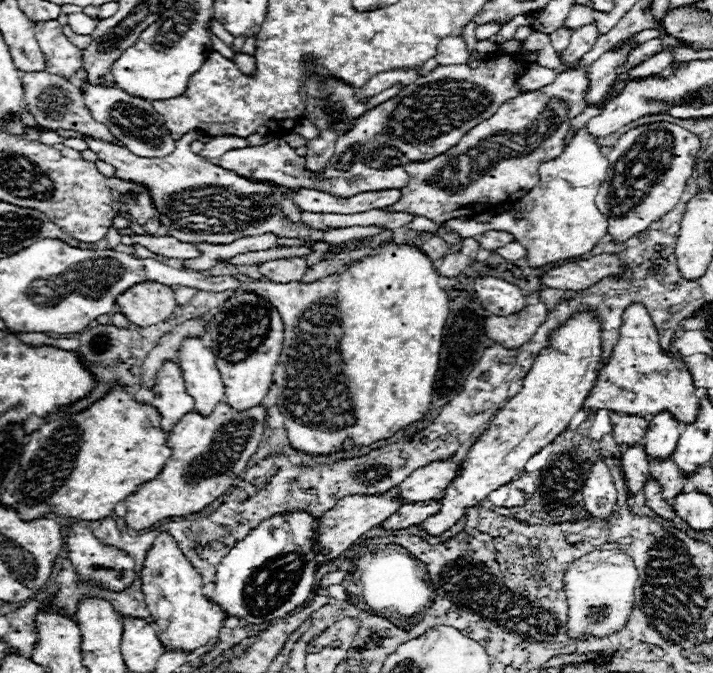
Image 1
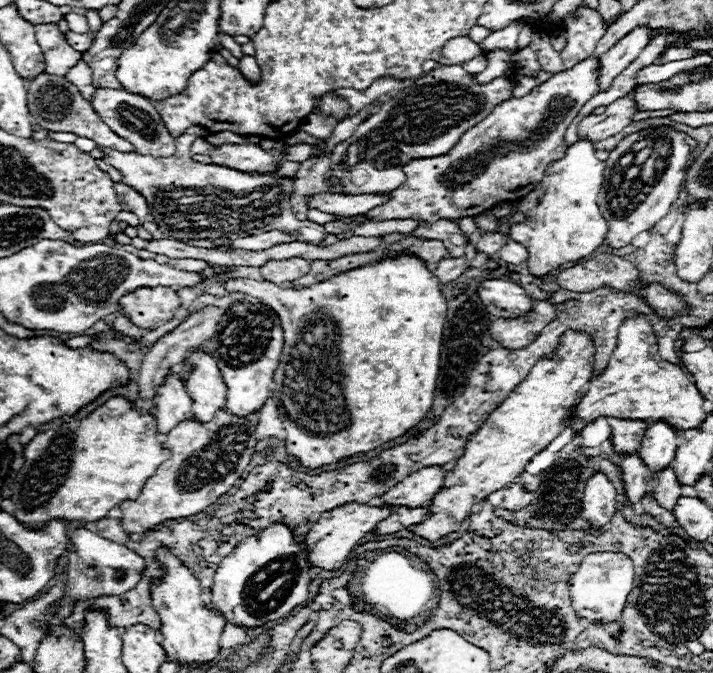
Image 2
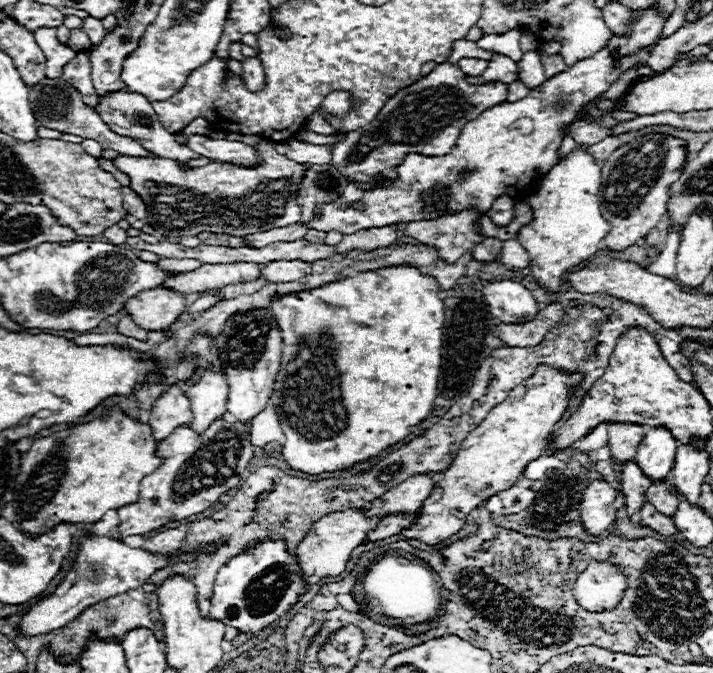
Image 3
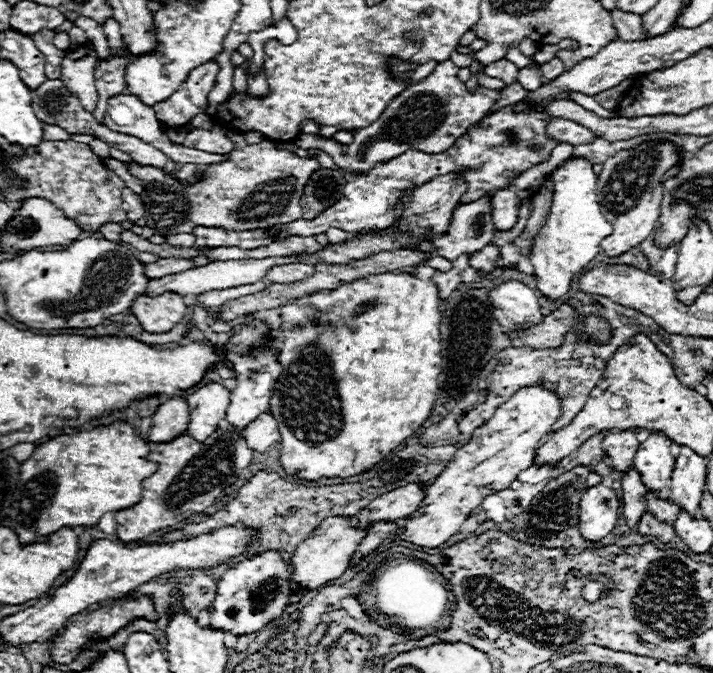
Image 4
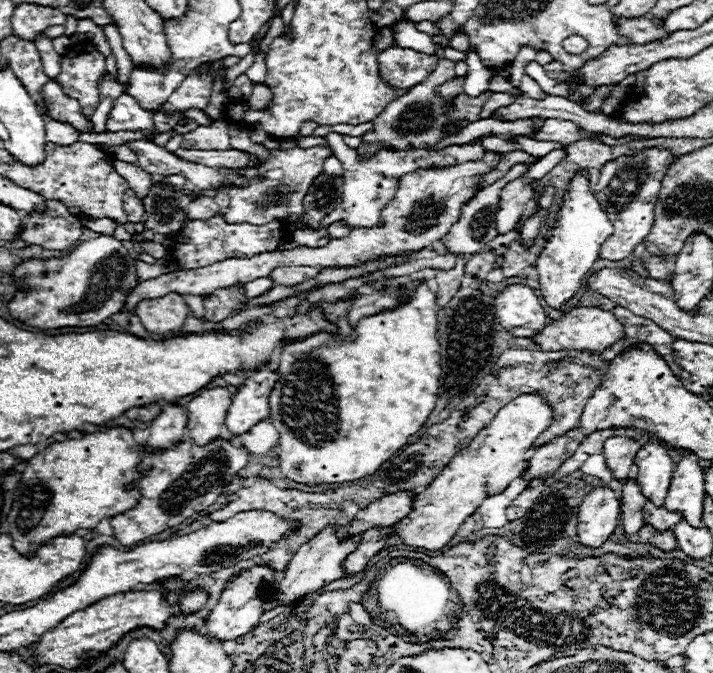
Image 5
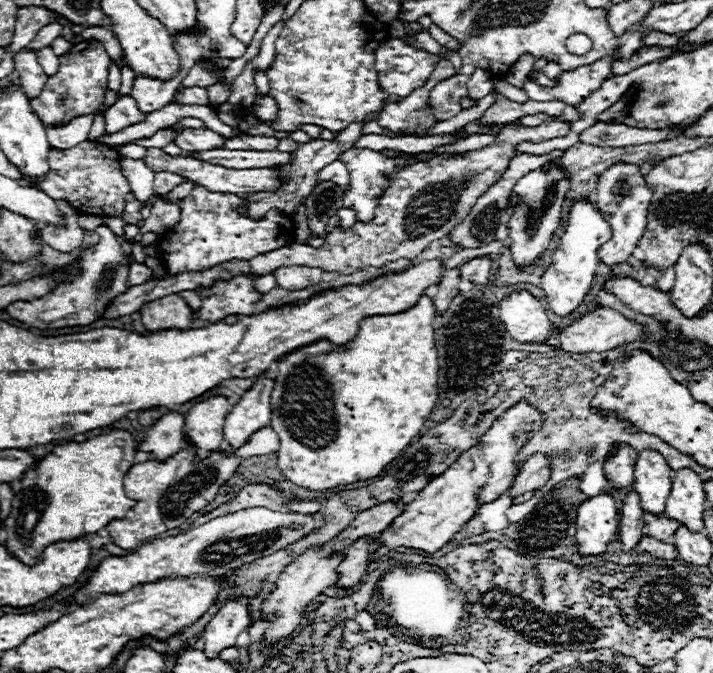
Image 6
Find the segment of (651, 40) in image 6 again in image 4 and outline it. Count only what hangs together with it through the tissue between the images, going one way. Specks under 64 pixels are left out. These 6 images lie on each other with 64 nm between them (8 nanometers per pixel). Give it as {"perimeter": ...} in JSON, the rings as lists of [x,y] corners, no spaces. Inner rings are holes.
{"perimeter":[[[612,10],[612,22],[614,22],[614,28],[616,28],[620,40],[630,40],[630,42],[646,40],[646,32],[642,28],[640,16],[622,12],[622,10]]]}

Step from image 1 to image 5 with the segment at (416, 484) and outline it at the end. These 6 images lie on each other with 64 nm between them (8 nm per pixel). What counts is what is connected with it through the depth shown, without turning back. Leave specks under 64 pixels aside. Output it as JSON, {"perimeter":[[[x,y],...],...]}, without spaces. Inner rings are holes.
{"perimeter":[[[396,492],[368,504],[366,508],[362,508],[362,512],[358,512],[358,516],[350,522],[342,536],[360,536],[370,528],[388,528],[396,524],[410,512],[412,500],[414,498],[410,492]]]}

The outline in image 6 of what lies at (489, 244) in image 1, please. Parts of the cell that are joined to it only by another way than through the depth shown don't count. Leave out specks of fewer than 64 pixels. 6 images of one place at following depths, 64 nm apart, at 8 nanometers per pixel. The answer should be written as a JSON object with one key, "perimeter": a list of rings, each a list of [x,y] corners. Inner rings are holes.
{"perimeter":[[[488,256],[474,258],[474,260],[468,260],[464,266],[460,266],[460,276],[462,276],[462,280],[468,280],[468,282],[478,284],[478,286],[484,286],[490,280],[488,278],[490,268],[492,268],[492,260]]]}

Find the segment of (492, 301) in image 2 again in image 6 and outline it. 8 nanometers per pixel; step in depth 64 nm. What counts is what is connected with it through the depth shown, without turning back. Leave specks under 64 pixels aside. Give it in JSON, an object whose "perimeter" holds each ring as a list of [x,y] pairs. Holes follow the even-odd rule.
{"perimeter":[[[512,292],[500,304],[500,320],[510,336],[522,344],[544,344],[554,330],[538,298],[528,292]]]}

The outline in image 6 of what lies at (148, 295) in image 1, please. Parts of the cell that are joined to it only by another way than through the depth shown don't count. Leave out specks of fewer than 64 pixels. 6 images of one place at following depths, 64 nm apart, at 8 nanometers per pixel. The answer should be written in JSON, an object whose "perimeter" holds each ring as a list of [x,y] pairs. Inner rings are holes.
{"perimeter":[[[170,294],[148,302],[140,308],[142,324],[150,332],[158,330],[188,330],[192,324],[192,308],[178,294]]]}

